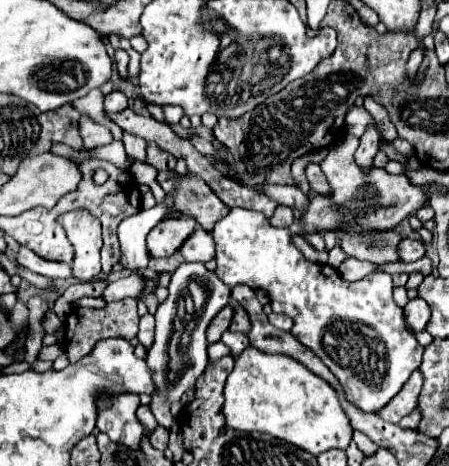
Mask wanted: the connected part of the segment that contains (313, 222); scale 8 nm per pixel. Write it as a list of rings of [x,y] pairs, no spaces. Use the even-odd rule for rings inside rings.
[[[348,133],[344,135],[337,142],[338,145],[335,143],[329,148],[327,158],[321,162],[327,182],[331,182],[333,196],[323,198],[321,194],[315,194],[311,198],[309,210],[303,214],[301,220],[305,230],[309,232],[325,232],[325,230],[339,232],[339,230],[367,230],[367,228],[391,230],[427,202],[427,194],[431,194],[433,186],[423,186],[423,188],[411,186],[405,174],[393,176],[387,174],[383,168],[375,168],[371,170],[371,174],[363,174],[363,170],[359,170],[359,166],[355,166],[353,160],[360,143],[359,138]]]

